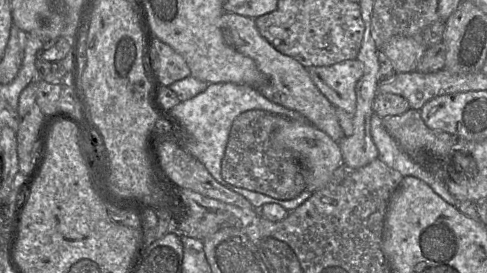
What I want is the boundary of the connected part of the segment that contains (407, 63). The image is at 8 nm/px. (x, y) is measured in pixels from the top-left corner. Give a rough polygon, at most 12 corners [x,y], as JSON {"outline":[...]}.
{"outline":[[394,36],[379,50],[396,73],[416,71],[426,49]]}

